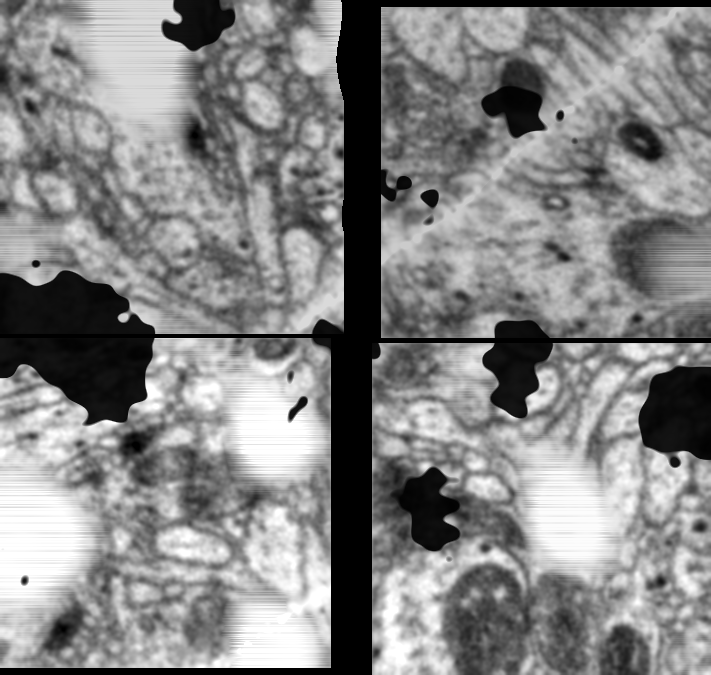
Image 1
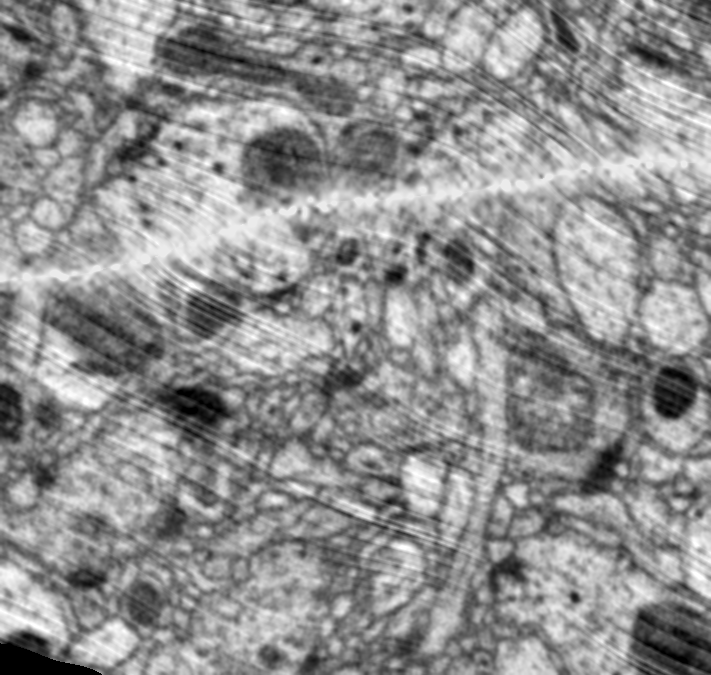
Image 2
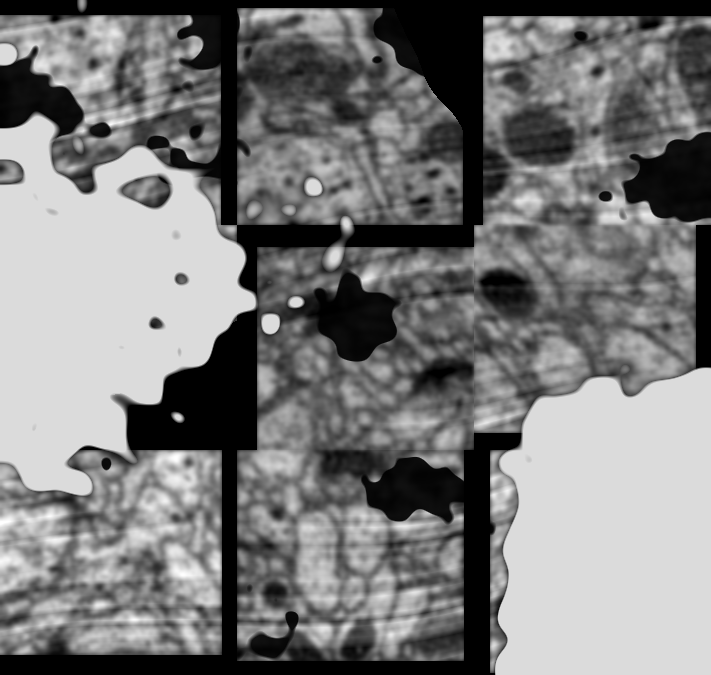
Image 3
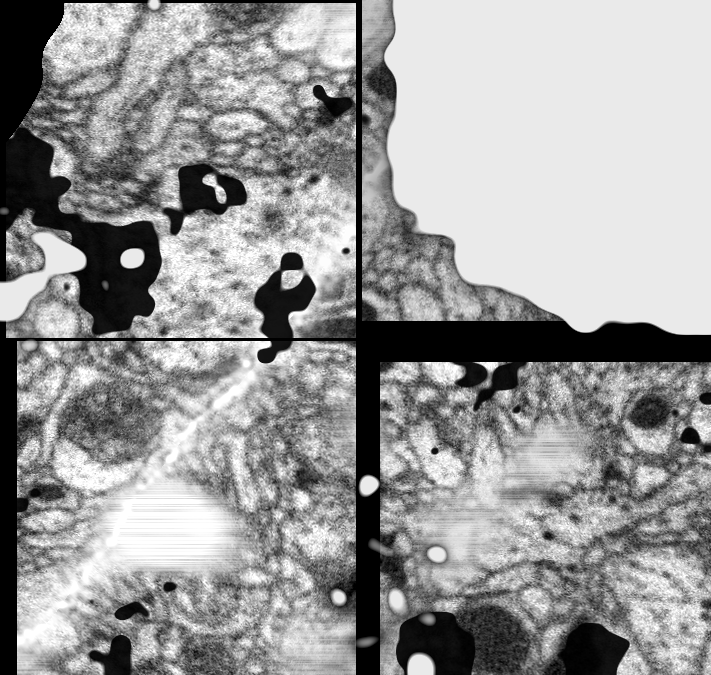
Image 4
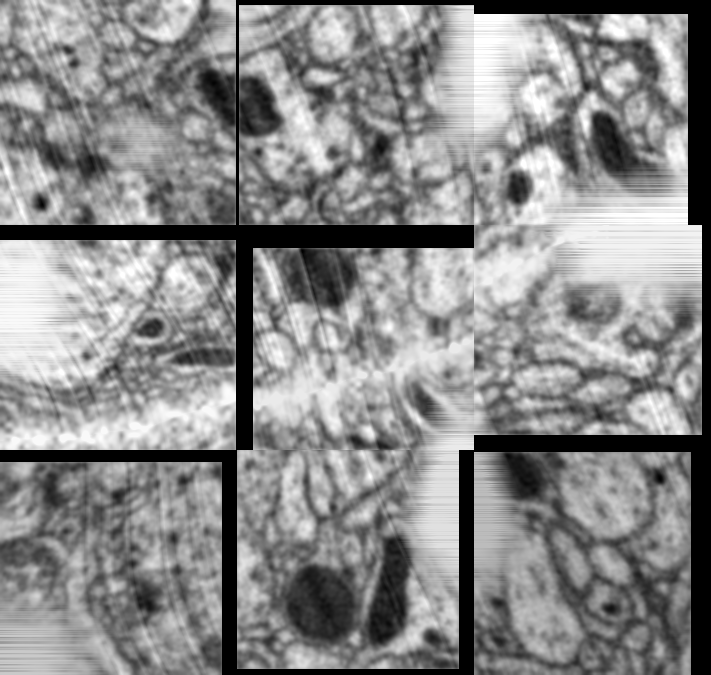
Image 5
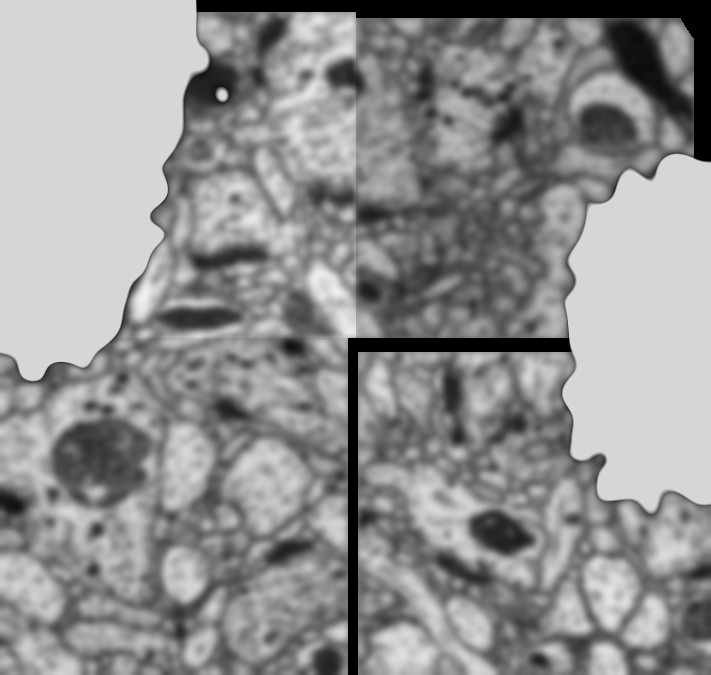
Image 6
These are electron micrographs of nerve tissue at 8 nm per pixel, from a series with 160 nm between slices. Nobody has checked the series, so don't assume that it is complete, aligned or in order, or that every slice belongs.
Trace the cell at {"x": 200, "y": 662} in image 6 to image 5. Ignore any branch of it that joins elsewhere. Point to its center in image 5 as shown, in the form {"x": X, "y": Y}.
{"x": 539, "y": 97}

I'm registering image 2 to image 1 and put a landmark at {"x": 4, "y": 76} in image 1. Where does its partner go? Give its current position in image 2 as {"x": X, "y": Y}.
{"x": 562, "y": 72}

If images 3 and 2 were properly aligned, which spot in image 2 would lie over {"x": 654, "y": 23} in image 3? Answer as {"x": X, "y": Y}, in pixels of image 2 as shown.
{"x": 340, "y": 248}

